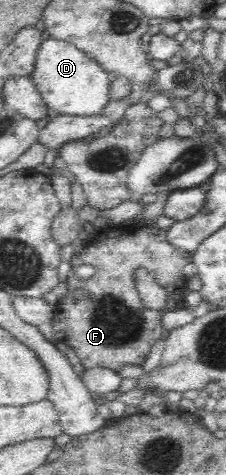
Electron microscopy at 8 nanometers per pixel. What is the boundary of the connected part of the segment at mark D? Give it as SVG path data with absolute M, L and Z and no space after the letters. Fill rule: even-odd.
M49 37L44 40L37 53L32 79L43 102L59 115L88 117L100 115L110 100L108 72L81 49Z

